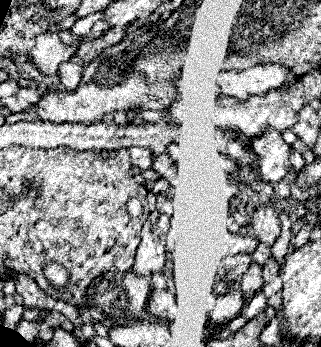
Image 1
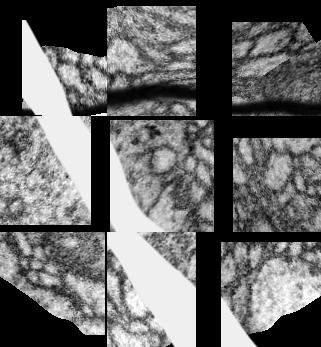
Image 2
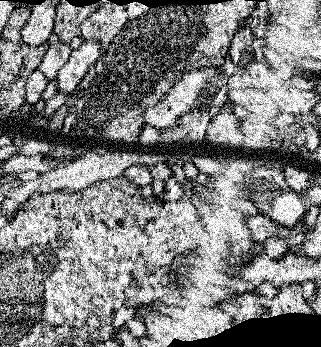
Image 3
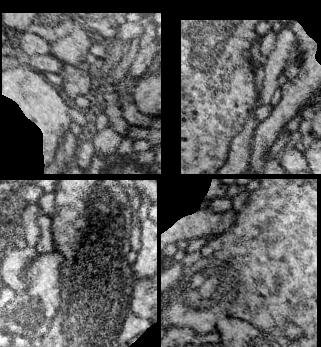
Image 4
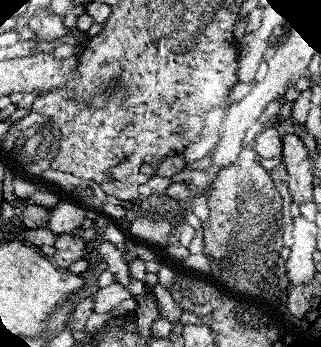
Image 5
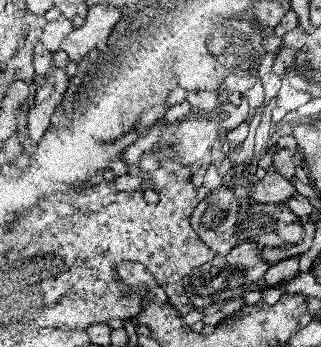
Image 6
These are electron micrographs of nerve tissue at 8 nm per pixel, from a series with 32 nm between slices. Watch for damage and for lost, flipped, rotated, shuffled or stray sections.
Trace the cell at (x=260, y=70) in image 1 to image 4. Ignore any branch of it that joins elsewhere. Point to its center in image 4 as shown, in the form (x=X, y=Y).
(x=30, y=314)

